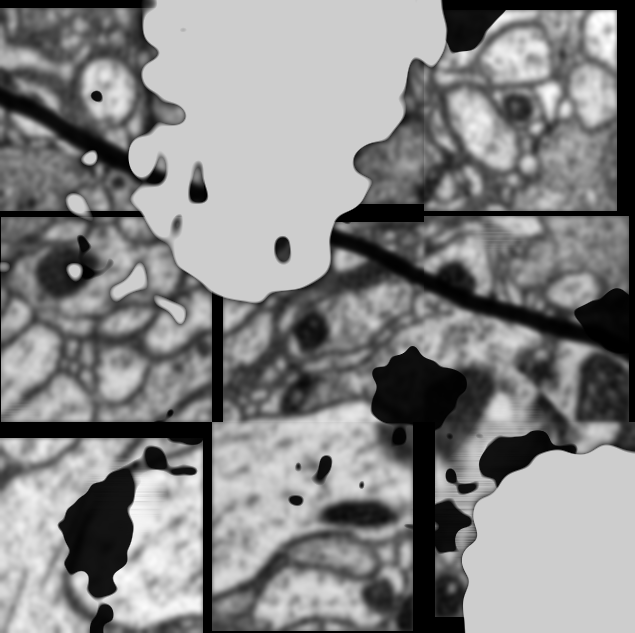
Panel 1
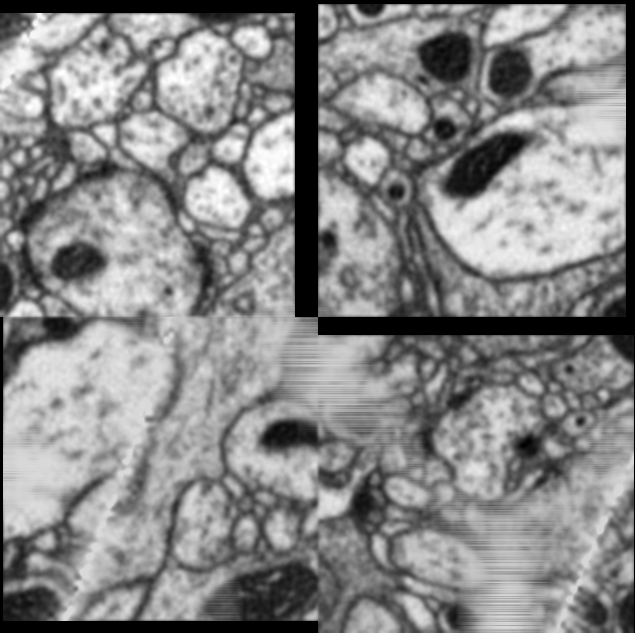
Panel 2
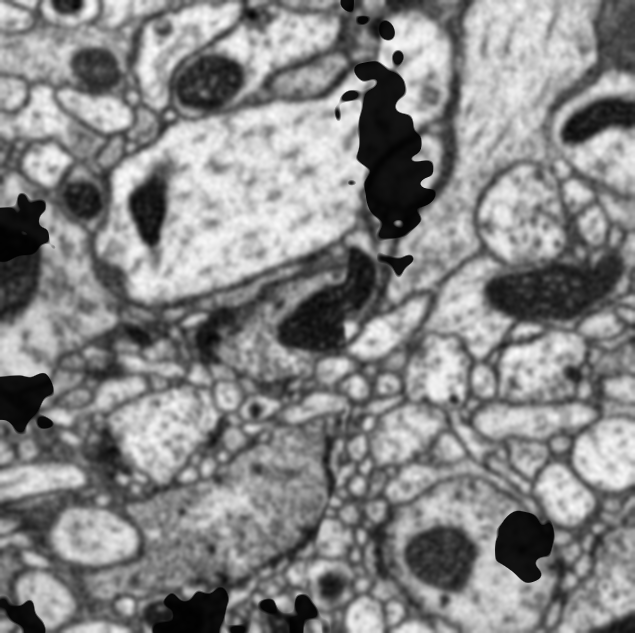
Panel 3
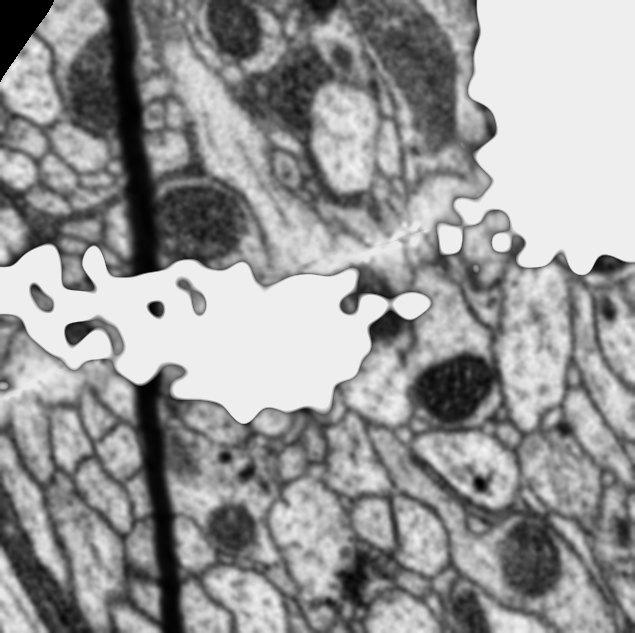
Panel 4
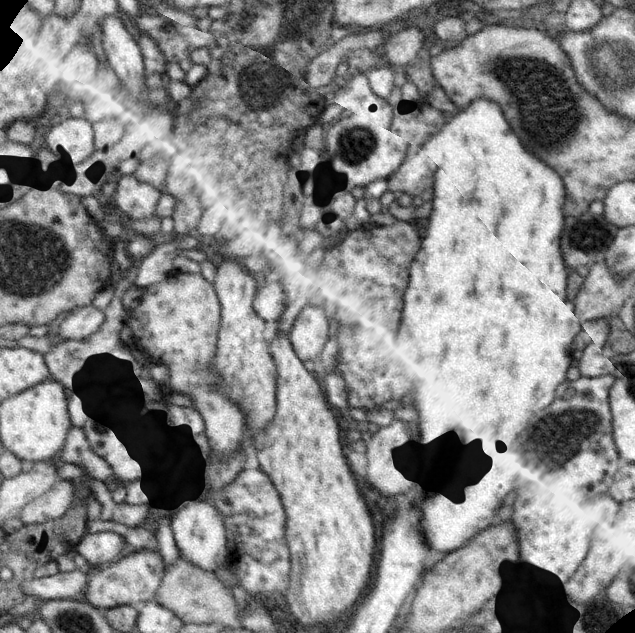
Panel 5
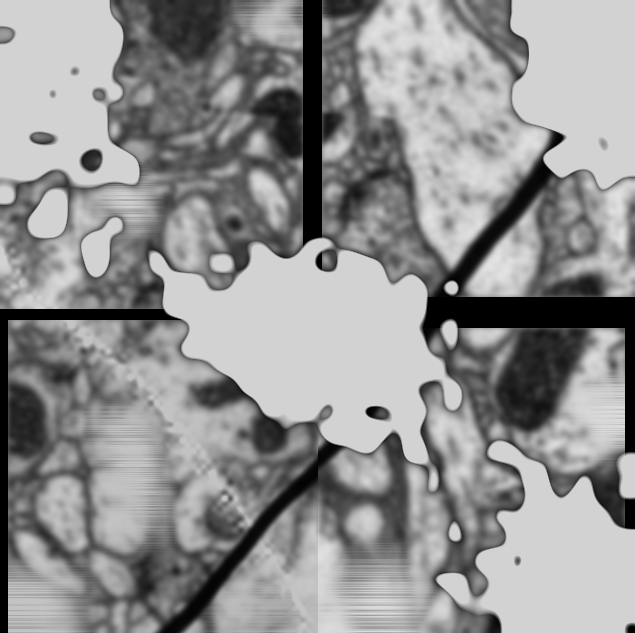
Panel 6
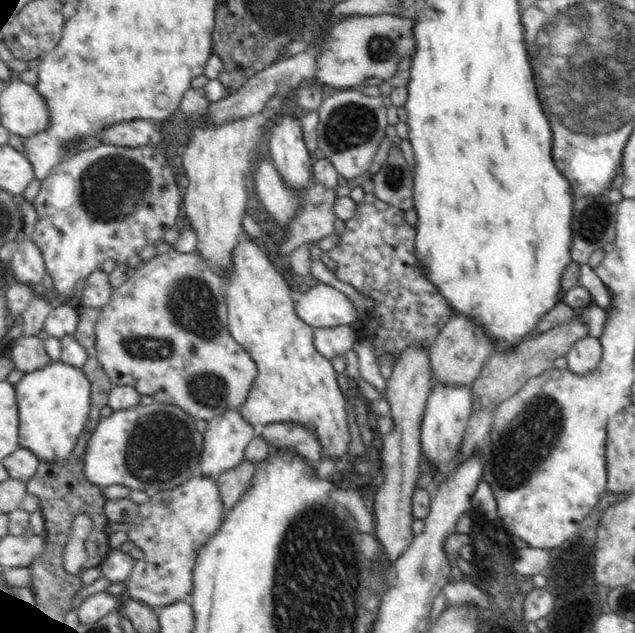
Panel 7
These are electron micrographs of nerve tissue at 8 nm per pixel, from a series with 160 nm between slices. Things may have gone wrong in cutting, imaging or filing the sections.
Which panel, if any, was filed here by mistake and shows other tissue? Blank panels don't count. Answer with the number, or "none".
4

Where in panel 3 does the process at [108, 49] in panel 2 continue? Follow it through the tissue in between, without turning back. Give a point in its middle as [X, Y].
[437, 372]

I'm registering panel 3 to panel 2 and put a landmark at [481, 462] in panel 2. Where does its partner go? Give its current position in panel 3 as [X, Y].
[165, 454]

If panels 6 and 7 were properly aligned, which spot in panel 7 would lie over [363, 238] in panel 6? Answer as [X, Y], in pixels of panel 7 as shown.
[350, 254]

